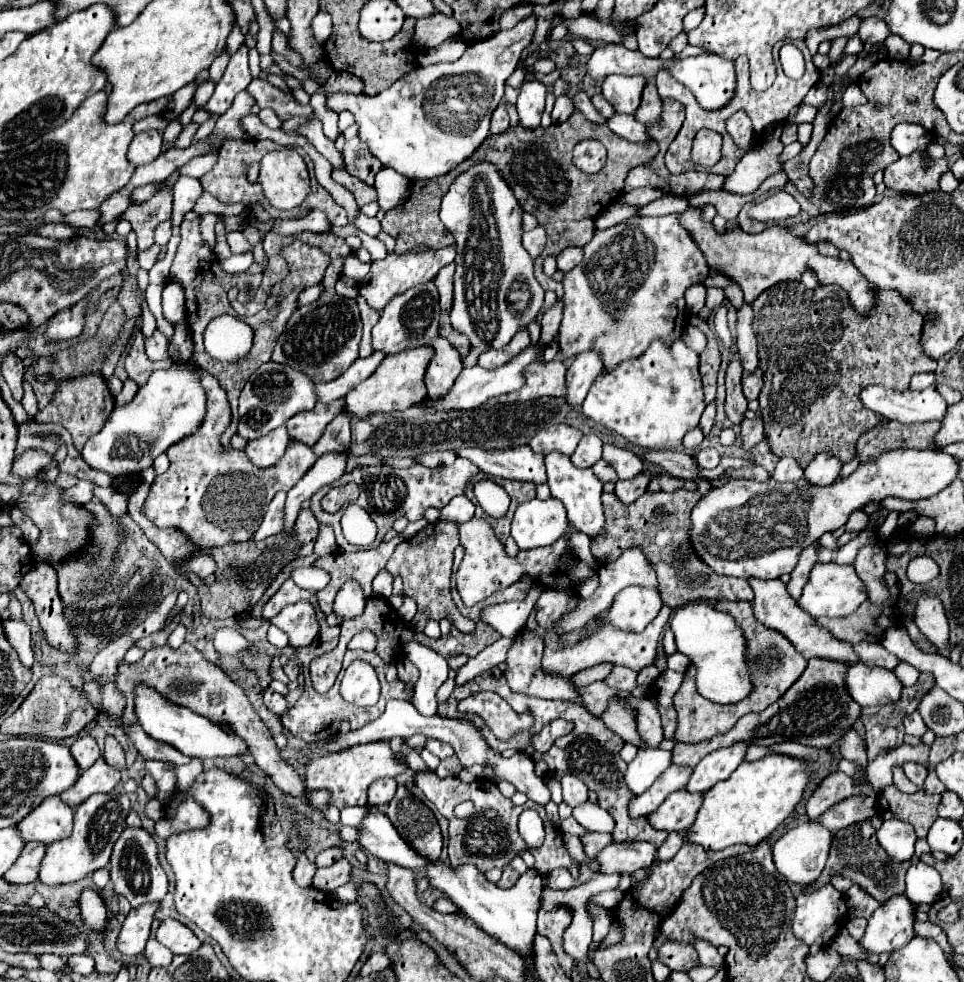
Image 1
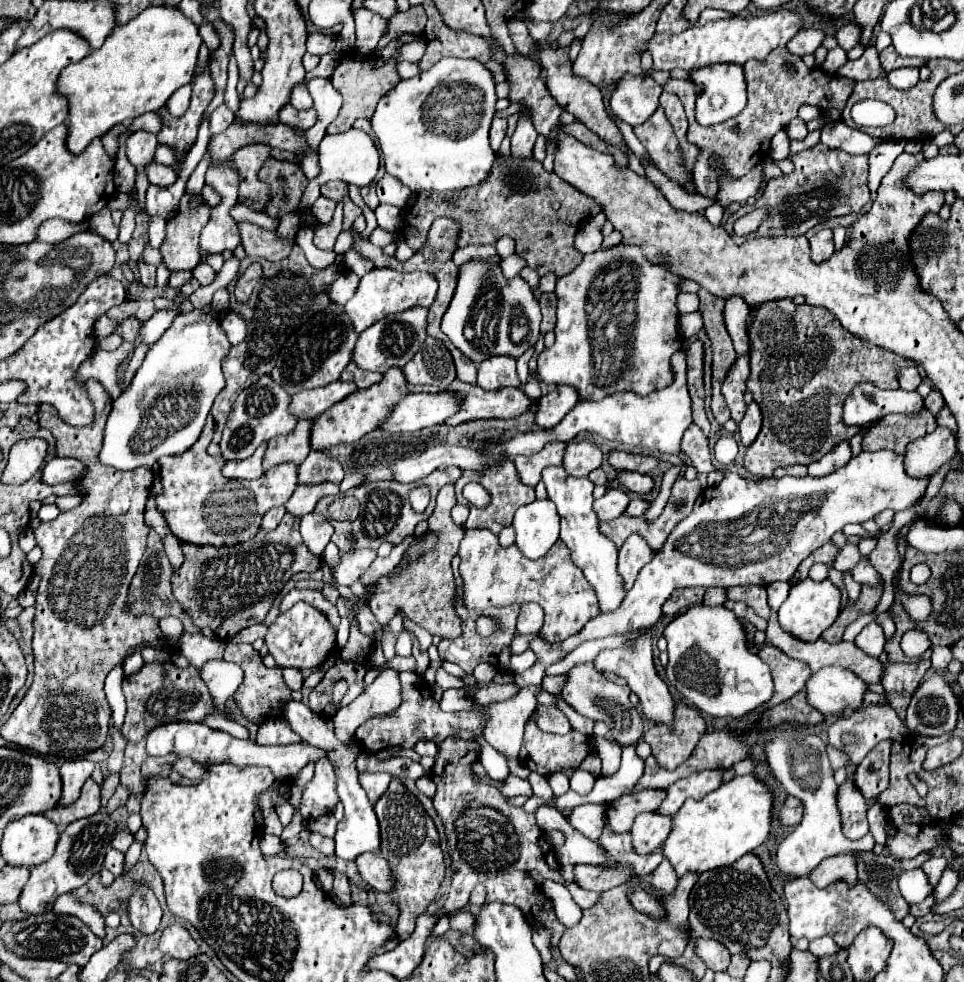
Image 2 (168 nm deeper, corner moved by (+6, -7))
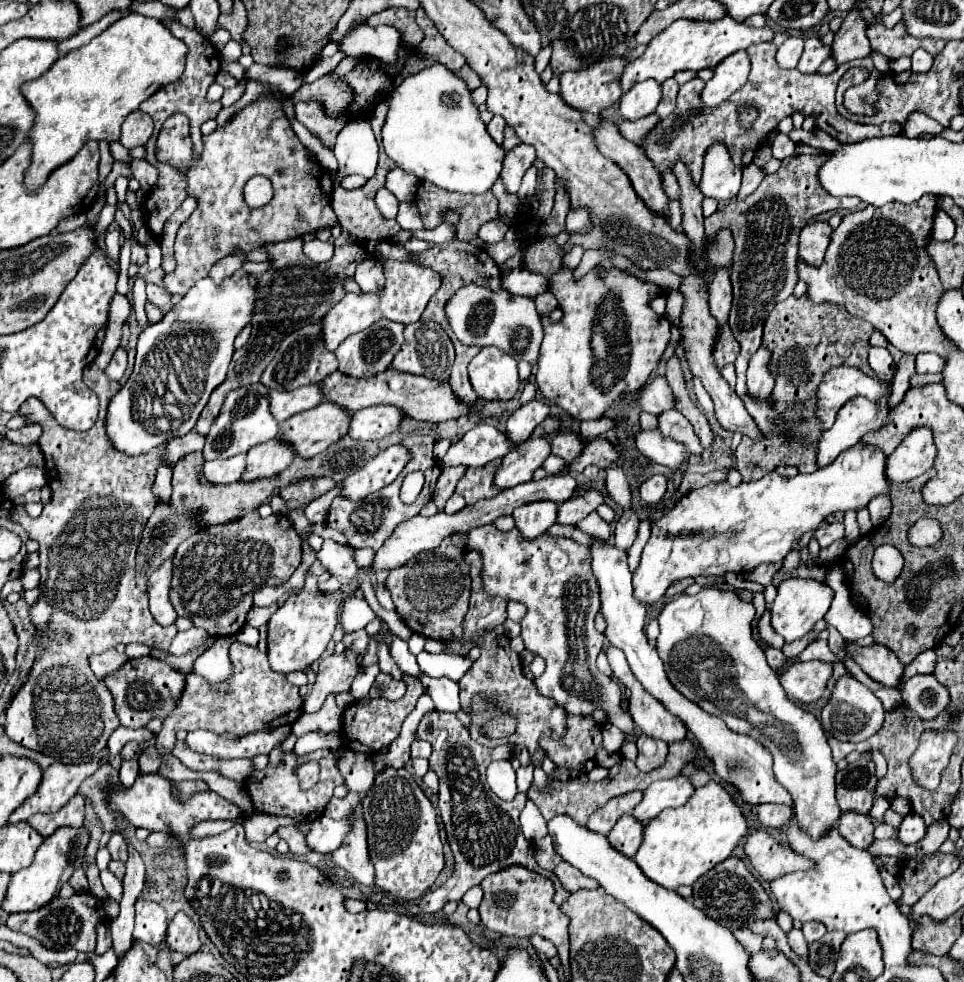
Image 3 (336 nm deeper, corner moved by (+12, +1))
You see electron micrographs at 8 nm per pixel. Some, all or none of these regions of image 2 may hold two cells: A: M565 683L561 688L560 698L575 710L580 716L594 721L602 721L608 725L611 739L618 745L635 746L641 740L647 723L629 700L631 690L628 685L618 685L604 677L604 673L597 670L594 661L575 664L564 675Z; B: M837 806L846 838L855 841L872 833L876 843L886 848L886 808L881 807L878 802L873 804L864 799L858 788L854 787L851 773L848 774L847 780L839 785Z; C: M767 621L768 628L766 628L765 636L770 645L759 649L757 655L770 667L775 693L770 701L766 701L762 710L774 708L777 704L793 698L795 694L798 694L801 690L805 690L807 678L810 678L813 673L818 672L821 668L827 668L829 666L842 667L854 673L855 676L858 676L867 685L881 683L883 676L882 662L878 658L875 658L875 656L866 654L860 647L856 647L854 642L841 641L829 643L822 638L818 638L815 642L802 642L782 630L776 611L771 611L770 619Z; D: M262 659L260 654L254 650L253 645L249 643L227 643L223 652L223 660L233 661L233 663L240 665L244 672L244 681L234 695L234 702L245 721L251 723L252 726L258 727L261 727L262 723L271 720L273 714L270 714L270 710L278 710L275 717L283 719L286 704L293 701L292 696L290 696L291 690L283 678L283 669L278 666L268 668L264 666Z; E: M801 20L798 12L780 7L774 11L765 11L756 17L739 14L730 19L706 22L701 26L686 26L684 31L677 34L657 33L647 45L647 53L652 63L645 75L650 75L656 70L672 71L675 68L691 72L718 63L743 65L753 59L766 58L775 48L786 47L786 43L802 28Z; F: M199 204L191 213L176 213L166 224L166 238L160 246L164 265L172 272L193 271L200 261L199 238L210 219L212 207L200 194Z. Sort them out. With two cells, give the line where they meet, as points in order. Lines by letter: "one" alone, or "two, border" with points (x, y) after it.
A: one
B: two, border (870, 803), (865, 814), (869, 832)
C: two, border (770, 645), (779, 648), (789, 657), (803, 661), (813, 672)
D: one
E: one
F: one

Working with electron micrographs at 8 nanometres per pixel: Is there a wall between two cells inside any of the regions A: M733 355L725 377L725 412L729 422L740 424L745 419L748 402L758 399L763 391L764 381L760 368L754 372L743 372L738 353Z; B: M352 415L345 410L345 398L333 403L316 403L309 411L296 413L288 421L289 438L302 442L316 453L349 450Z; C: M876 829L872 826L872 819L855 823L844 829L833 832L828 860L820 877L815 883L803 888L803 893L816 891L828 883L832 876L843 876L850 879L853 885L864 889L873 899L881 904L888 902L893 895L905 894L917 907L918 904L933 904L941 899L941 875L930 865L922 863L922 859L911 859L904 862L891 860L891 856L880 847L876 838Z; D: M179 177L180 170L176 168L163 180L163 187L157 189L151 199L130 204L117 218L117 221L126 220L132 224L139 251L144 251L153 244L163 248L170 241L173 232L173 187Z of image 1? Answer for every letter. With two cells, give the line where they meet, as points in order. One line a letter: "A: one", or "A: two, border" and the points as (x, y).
A: two, border (743, 372), (740, 380), (744, 397), (748, 401)
B: two, border (344, 410), (325, 427), (323, 433), (311, 446)
C: two, border (914, 859), (905, 872), (905, 893)
D: two, border (170, 218), (164, 219), (153, 230), (153, 241), (155, 243)

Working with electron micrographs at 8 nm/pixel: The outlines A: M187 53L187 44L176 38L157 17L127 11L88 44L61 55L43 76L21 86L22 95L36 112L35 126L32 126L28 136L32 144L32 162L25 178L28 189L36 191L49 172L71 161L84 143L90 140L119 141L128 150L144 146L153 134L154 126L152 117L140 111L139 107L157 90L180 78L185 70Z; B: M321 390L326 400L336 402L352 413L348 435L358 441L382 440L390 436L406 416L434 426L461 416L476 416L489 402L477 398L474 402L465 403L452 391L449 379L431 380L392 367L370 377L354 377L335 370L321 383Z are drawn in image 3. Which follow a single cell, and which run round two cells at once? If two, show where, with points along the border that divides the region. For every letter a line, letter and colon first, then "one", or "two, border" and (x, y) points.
A: two, border (138, 109), (132, 111), (121, 123), (119, 140)
B: two, border (352, 413), (371, 405), (391, 404), (398, 406), (407, 415)

